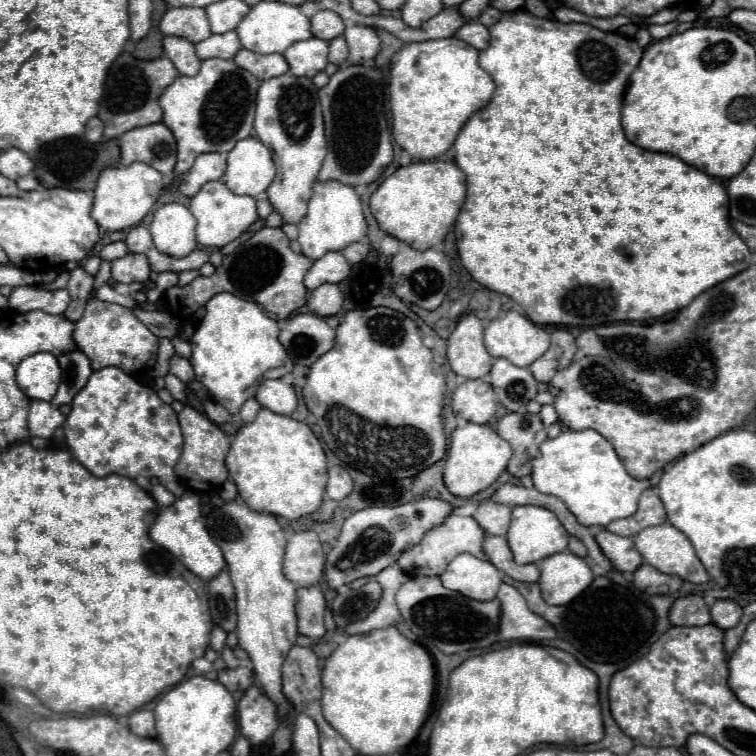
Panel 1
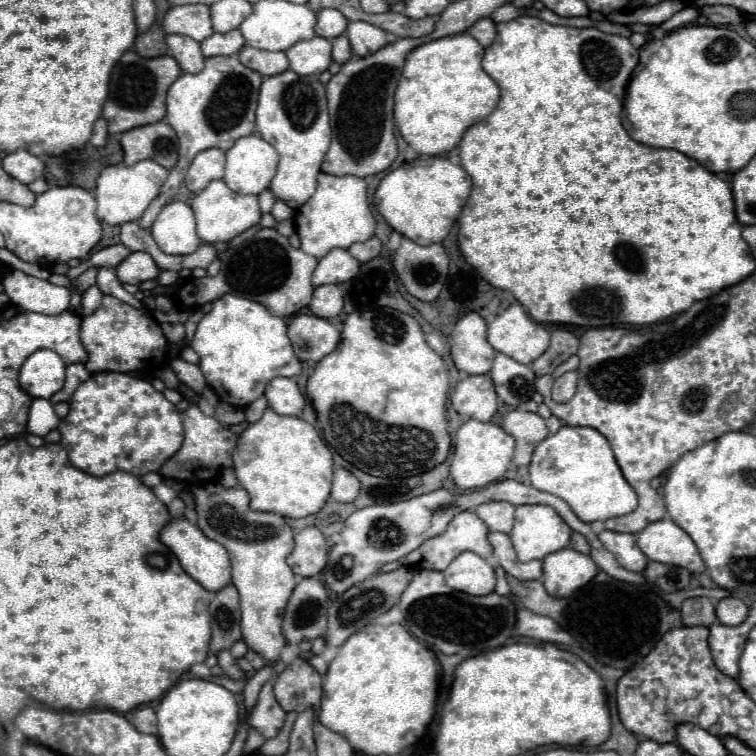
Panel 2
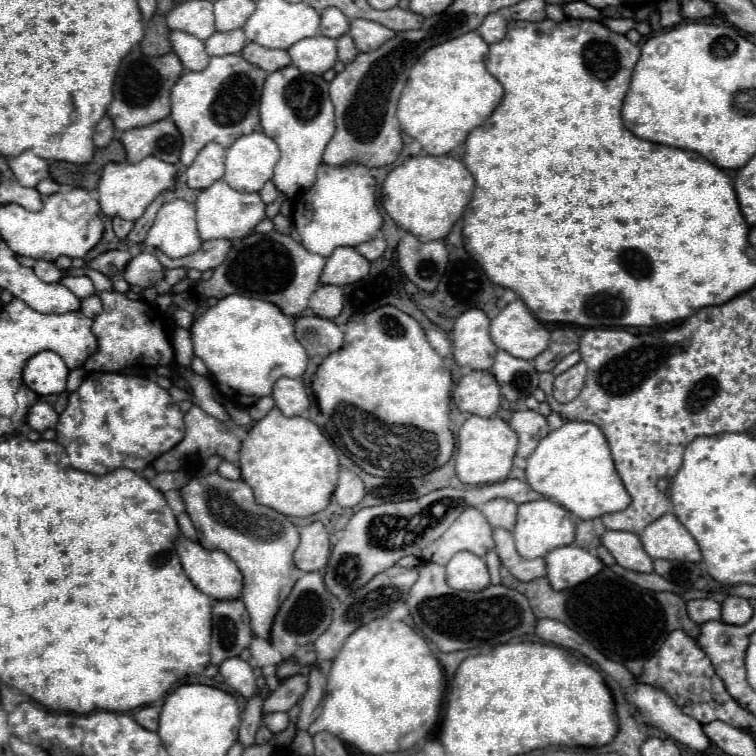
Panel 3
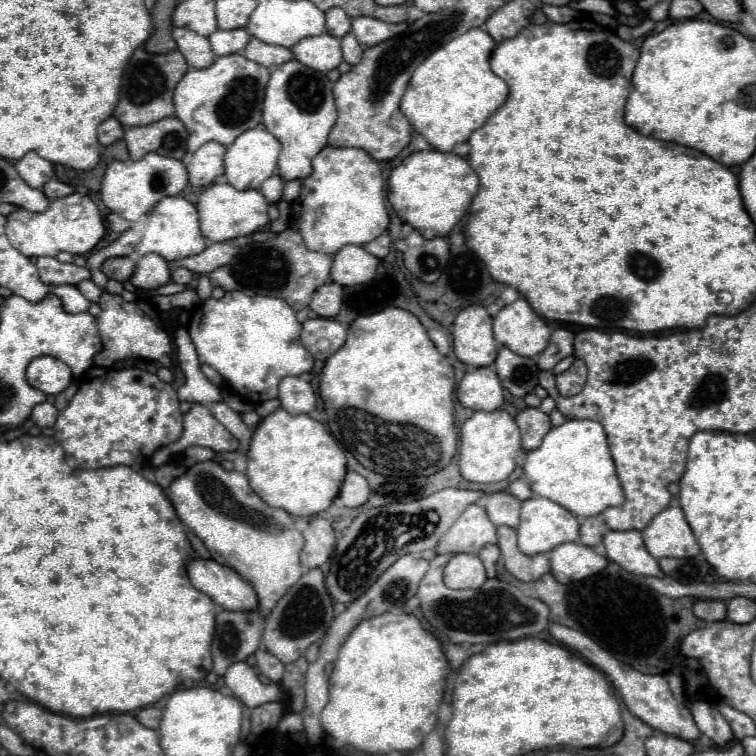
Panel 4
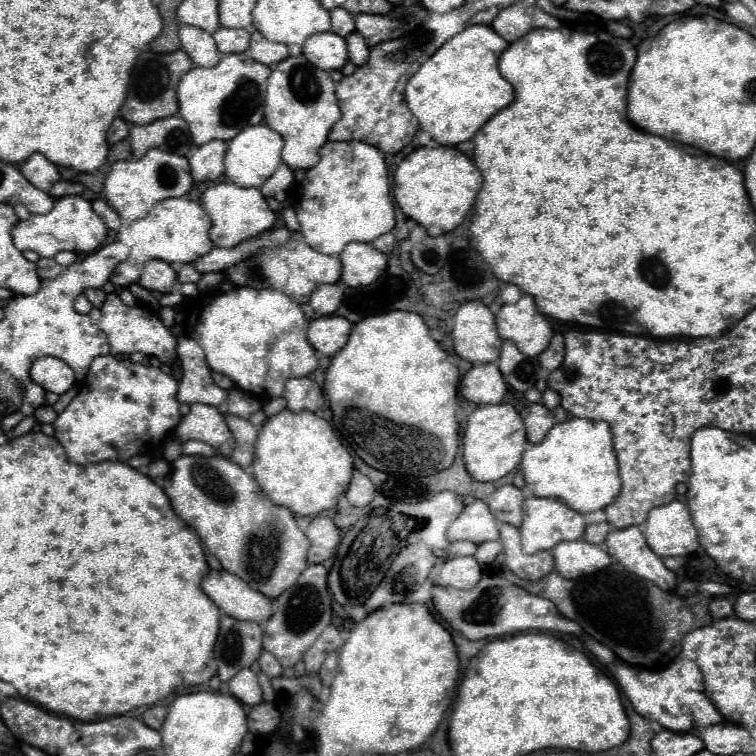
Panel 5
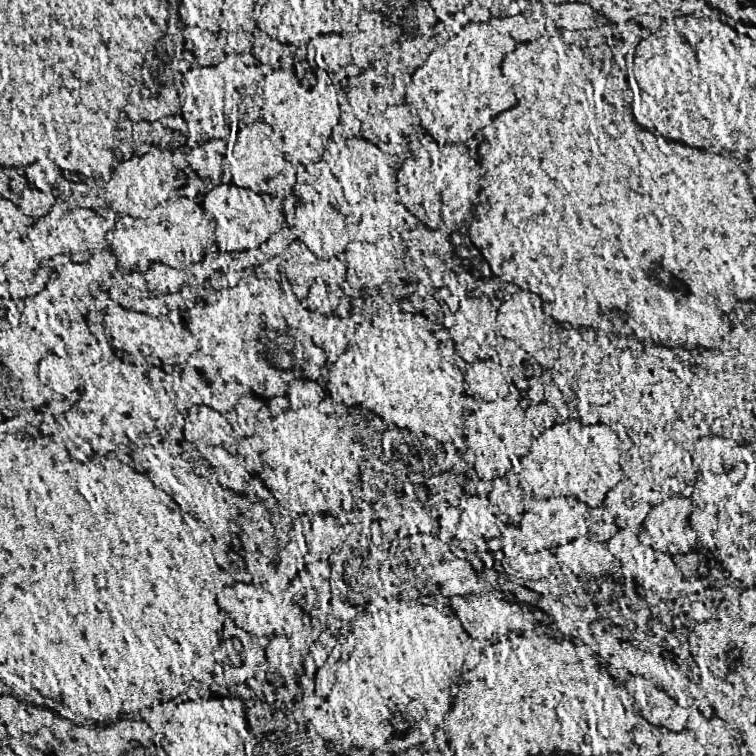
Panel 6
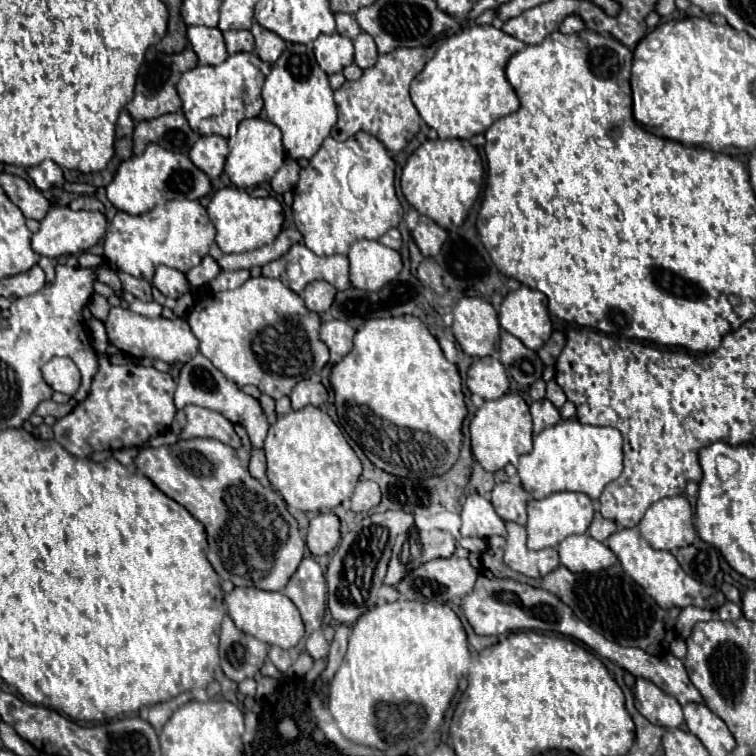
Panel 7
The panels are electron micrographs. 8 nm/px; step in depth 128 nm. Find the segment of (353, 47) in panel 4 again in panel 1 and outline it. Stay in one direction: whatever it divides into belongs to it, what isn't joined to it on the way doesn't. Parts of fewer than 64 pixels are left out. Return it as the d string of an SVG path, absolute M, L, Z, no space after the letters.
M338 36L338 38L330 40L330 56L328 56L328 60L332 64L340 66L340 64L346 62L346 58L348 58L348 46L346 46L344 36Z

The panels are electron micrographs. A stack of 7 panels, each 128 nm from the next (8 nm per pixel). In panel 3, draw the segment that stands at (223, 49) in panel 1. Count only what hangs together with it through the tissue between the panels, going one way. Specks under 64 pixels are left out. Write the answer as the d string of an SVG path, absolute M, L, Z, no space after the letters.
M230 30L230 32L214 32L206 42L206 52L210 56L224 56L224 54L236 54L244 48L246 36L242 30Z

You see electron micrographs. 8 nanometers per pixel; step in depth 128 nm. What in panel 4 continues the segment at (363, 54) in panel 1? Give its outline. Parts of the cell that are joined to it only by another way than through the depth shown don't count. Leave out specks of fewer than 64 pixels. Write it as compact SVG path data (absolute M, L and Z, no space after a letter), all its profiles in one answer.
M360 16L352 20L352 32L358 38L362 48L370 48L372 44L380 44L392 36L398 36L406 28L408 28L408 22L390 24L390 22L382 22L378 18L368 18L368 16Z

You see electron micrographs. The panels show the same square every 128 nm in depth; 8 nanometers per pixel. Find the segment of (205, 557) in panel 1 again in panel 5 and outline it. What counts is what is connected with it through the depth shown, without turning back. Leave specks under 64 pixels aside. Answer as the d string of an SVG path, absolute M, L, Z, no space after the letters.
M210 570L202 580L202 590L224 614L236 620L262 622L272 616L272 600L226 570Z

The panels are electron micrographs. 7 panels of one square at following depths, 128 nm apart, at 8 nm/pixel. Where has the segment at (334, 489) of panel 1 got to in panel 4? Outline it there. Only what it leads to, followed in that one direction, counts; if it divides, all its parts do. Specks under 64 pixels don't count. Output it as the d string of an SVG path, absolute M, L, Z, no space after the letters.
M348 472L340 490L340 500L344 502L344 506L348 508L362 506L368 500L368 494L370 494L370 486L366 478L360 476L358 472Z

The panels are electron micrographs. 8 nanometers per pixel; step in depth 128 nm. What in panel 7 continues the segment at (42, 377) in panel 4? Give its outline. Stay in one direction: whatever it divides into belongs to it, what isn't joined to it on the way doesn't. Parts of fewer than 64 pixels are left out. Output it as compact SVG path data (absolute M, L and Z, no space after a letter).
M52 358L42 368L46 384L62 394L74 396L80 386L80 370L70 358Z

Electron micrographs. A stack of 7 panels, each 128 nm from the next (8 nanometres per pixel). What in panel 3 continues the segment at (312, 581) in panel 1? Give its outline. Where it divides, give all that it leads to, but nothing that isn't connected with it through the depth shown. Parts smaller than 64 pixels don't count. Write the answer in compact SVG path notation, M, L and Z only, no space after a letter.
M312 522L300 530L300 544L294 552L294 562L304 572L322 570L328 564L330 538L322 522Z

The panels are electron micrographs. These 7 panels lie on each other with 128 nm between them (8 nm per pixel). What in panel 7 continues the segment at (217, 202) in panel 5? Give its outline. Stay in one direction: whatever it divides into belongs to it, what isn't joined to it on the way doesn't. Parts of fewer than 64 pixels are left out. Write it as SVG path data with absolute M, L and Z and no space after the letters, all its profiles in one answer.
M222 188L218 190L208 204L210 220L216 226L216 244L224 254L238 254L256 250L264 244L270 244L276 240L276 236L282 230L284 222L284 210L282 204L268 196L268 198L254 198L244 190L238 188Z

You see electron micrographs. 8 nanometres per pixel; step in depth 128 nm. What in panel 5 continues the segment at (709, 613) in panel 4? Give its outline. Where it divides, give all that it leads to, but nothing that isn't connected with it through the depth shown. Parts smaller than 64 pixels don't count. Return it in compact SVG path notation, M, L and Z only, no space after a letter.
M716 598L716 600L710 604L710 614L712 614L712 618L732 616L732 614L734 614L732 602L730 602L728 598Z

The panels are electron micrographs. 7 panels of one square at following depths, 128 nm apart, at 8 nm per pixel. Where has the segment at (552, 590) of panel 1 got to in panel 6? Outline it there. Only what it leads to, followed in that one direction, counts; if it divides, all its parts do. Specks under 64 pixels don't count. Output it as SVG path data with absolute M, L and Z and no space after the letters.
M586 536L558 546L556 558L560 570L570 576L596 574L612 564L612 554L602 544L592 542Z

